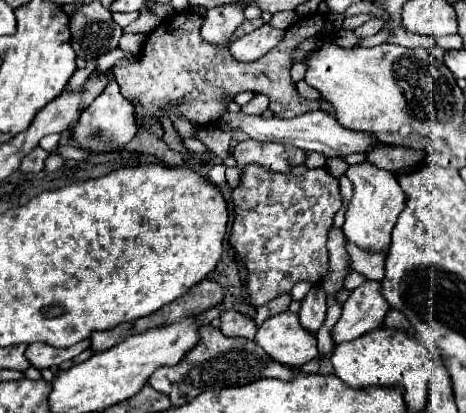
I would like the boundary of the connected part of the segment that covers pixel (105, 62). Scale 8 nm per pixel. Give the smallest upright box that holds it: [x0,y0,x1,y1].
[96,48,137,73]

